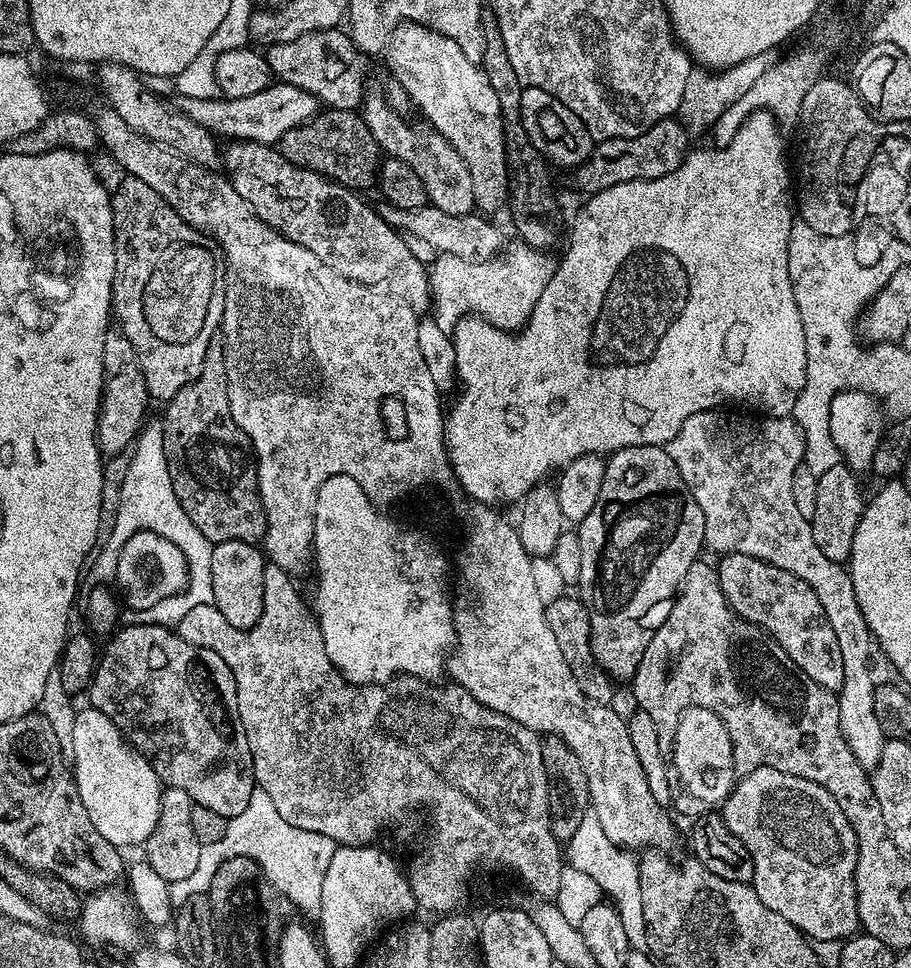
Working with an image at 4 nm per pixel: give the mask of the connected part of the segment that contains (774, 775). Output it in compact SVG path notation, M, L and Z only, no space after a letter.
M755 768L753 772L743 773L735 781L732 792L722 805L722 819L746 846L754 862L751 885L756 889L758 898L770 906L770 910L782 914L786 922L793 924L813 941L843 941L849 936L857 935L860 928L856 905L858 842L854 826L850 826L846 814L842 814L842 806L838 806L830 790L818 782L798 778L782 770Z

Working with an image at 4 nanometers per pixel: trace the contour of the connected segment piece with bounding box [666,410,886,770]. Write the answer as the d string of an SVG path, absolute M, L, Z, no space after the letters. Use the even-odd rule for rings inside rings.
M713 410L710 412L699 412L698 414L690 414L690 418L686 418L686 422L682 422L682 430L678 430L678 434L674 434L674 438L668 441L666 447L670 458L674 458L674 466L678 466L678 470L682 474L682 478L686 482L686 486L690 490L690 494L694 494L694 502L698 502L698 510L702 510L704 515L704 542L705 545L719 554L727 554L729 552L737 552L738 554L746 554L753 556L759 560L770 562L774 566L778 566L782 570L790 570L790 574L794 574L798 578L802 578L814 590L814 594L818 594L818 602L822 602L822 606L826 610L826 618L830 618L830 626L834 626L834 634L838 637L838 646L842 649L842 674L844 681L838 693L840 701L840 725L842 726L842 734L846 738L850 750L854 754L854 758L858 758L858 762L862 767L875 770L878 762L882 758L882 750L884 749L884 741L886 733L884 733L885 725L882 723L880 716L876 712L876 697L878 689L872 681L872 648L874 652L874 641L872 639L872 631L868 629L866 618L862 614L862 610L858 606L858 598L854 594L854 586L852 585L852 577L849 569L844 564L834 562L830 558L826 558L826 554L822 554L822 550L818 550L818 542L814 542L814 534L812 533L812 525L809 520L802 518L802 514L798 511L798 506L794 503L794 474L799 470L804 462L804 431L796 424L795 420L788 416L769 416L767 414L748 414L752 416L727 416L727 411Z

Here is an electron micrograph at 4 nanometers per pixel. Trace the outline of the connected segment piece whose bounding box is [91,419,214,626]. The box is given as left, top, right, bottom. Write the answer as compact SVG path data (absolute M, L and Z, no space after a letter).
M149 419L139 431L131 449L132 461L130 470L126 470L126 478L122 482L122 498L118 502L118 518L114 522L114 534L106 546L95 553L92 564L92 584L96 586L108 586L115 581L116 567L118 566L118 554L120 547L135 532L153 532L162 534L162 538L170 538L178 550L186 558L188 567L188 587L177 596L166 598L158 602L158 606L150 609L150 620L153 624L174 626L182 622L183 616L194 610L194 606L214 604L214 586L210 586L210 554L212 553L212 541L206 538L194 526L192 519L186 514L176 496L172 485L172 471L168 465L168 455L164 449L164 425L159 419Z

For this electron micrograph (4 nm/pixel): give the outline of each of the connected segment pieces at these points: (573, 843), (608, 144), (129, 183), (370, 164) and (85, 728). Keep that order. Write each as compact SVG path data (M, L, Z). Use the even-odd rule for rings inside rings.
M591 812L579 820L578 829L572 832L568 847L566 854L567 857L568 854L570 856L569 863L598 882L602 892L620 913L620 921L623 929L626 930L629 947L635 951L643 951L649 945L650 937L648 924L645 922L645 910L642 907L640 870L637 859L619 845L610 842L601 822Z
M679 119L660 120L650 130L638 134L634 138L618 138L602 140L593 147L591 156L575 169L576 184L584 194L601 192L610 186L618 186L631 180L653 180L662 178L674 170L690 151L688 145L690 132Z
M134 176L124 178L124 181L117 186L116 192L111 193L112 197L112 221L114 222L114 242L116 243L116 272L118 280L120 280L120 288L126 290L132 282L132 302L136 302L132 306L132 310L122 308L122 304L118 304L118 300L112 300L112 310L116 319L121 323L118 325L119 331L124 334L126 339L133 344L133 348L137 354L137 362L139 368L144 373L145 386L148 388L148 395L154 401L161 400L167 402L174 398L174 394L178 394L178 390L182 390L182 386L186 386L194 378L198 378L198 374L202 370L202 362L206 358L206 350L213 347L214 340L212 335L217 335L218 329L221 327L224 318L224 255L220 253L220 247L216 245L216 241L211 236L205 234L199 228L192 228L187 222L177 214L170 205L164 201L158 194L158 190L150 190L150 186L146 186L146 182L142 182ZM184 250L202 250L208 258L210 258L210 274L212 274L212 282L210 282L210 292L208 292L208 302L206 308L210 308L208 318L202 318L202 324L198 328L196 334L198 340L192 342L190 346L168 346L162 344L160 340L156 340L154 336L146 336L146 334L158 334L152 328L152 314L148 312L148 304L150 302L186 302L186 300L202 300L202 282L198 284L198 280L192 280L188 270L182 266L182 252Z
M333 106L329 112L321 110L312 119L306 121L305 124L299 124L290 130L286 130L286 134L282 134L278 150L294 166L308 168L312 172L317 172L320 176L326 176L330 180L335 180L337 184L347 185L353 190L368 188L371 184L373 187L377 183L382 163L380 141L374 138L367 119L363 115L359 116L356 110L352 108L339 106Z
M85 708L75 716L70 749L79 796L94 826L108 842L119 848L139 847L157 825L162 785L149 761L132 747L113 720L97 708Z

